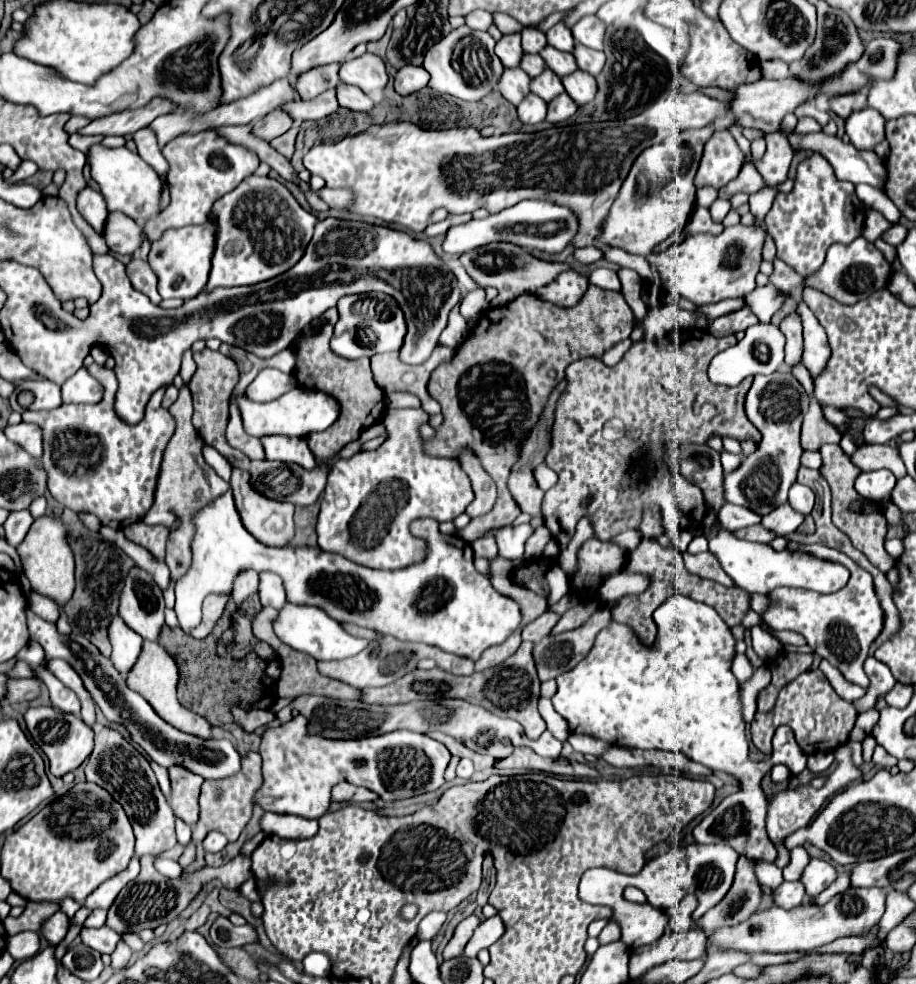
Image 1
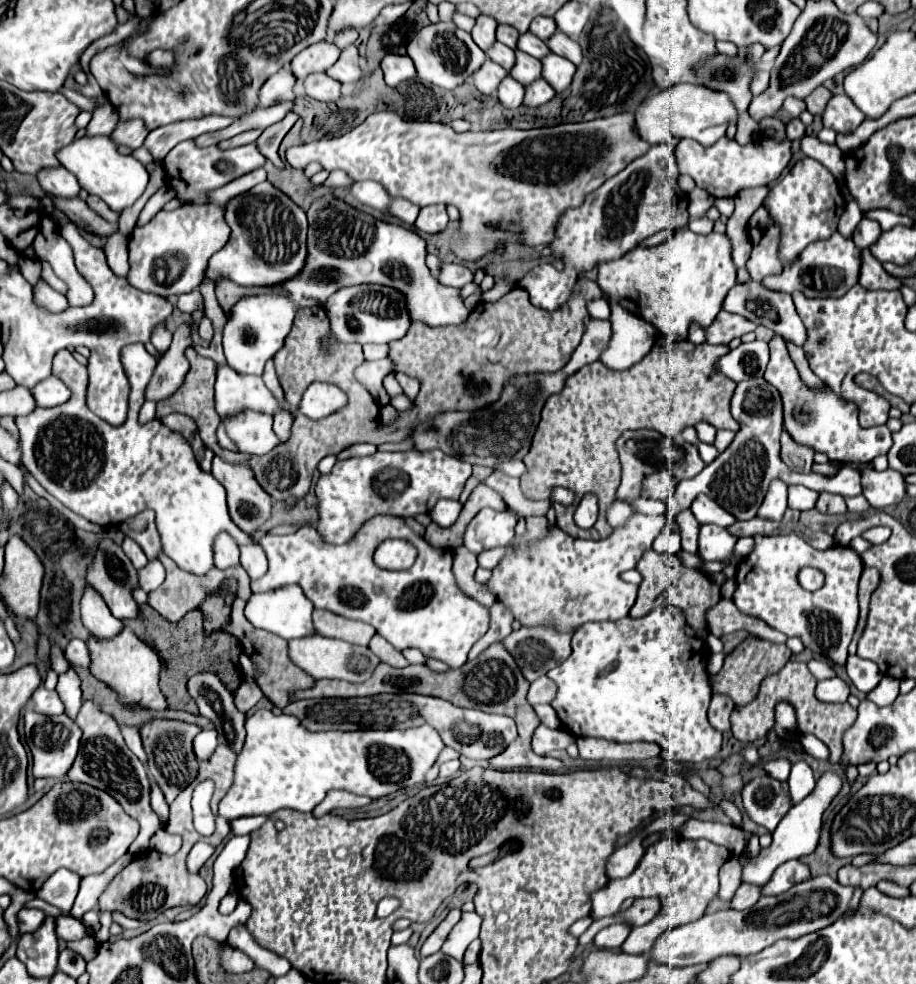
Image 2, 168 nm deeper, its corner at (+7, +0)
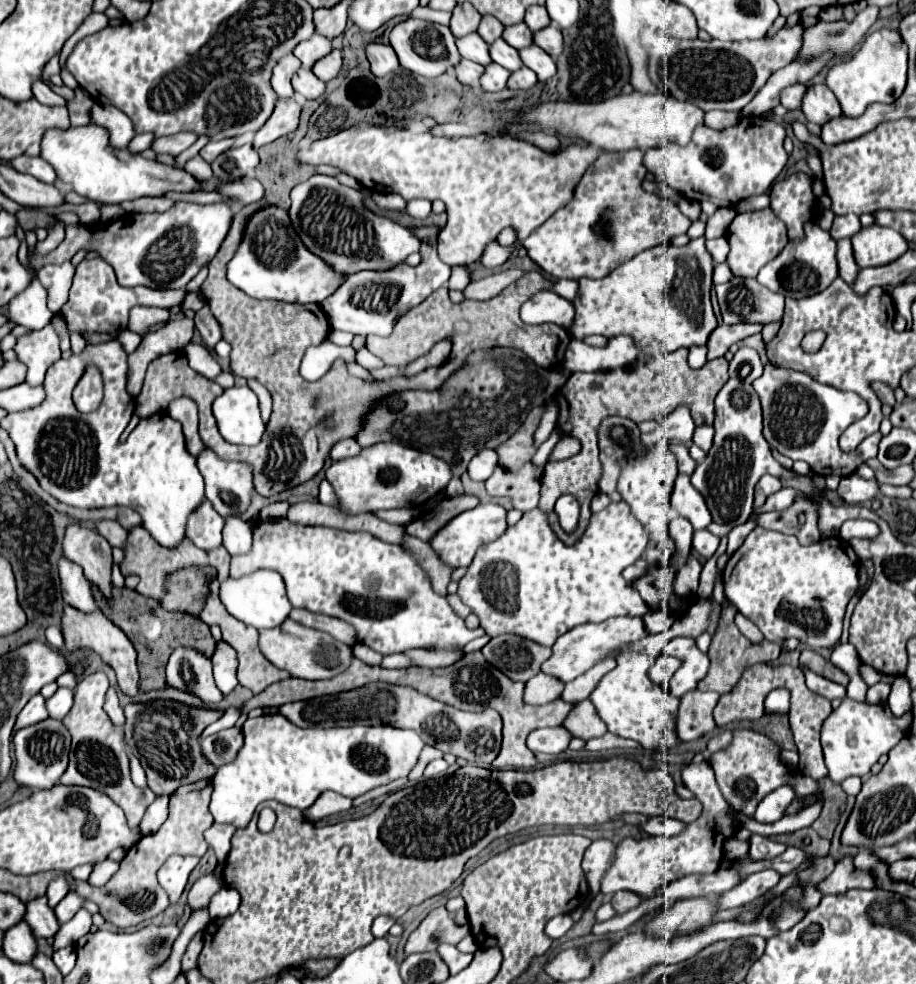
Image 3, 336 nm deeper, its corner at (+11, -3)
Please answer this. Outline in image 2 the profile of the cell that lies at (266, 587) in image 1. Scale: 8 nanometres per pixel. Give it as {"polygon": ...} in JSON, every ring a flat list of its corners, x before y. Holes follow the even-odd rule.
{"polygon":[[263,531,251,533,253,541,243,545,243,547,239,547,239,551,241,551,241,565,249,573,251,579,257,579,257,577,263,575,263,571,267,571,267,557,263,555,263,549,257,543,257,539,261,535,263,535]]}

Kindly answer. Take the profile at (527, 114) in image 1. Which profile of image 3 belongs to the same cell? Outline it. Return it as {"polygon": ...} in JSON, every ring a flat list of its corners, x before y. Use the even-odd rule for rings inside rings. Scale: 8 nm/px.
{"polygon":[[493,62,491,66,485,66,485,74,483,74,481,86,487,92,501,92,501,90,507,88,509,76,511,76,511,72,503,70,503,66,499,66,499,64]]}

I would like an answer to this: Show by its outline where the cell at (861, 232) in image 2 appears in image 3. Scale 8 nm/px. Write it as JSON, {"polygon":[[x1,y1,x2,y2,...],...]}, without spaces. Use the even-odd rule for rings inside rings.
{"polygon":[[845,214,845,216,837,216,837,218,835,218,833,228,831,228,831,236,833,236,835,240,851,238,851,236,855,236,859,230,861,230,859,216,855,216,855,214]]}

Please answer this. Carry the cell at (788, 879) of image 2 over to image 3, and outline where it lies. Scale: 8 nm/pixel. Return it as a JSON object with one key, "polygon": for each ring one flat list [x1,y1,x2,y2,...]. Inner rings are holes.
{"polygon":[[761,870,761,872,749,874,739,886,735,886,735,890,721,894,719,904,721,904,721,908,745,906,745,904,761,898,771,888,775,888,781,882,781,878,783,878,783,874,779,874,777,870]]}

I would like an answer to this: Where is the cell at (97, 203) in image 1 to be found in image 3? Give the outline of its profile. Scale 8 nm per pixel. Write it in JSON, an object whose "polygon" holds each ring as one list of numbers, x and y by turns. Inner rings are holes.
{"polygon":[[23,156,23,158,15,158,15,162,11,162,11,164,13,164,13,168,17,172,31,174,31,176,35,176,37,180,41,180,45,184,57,184,57,180,59,180,53,166,49,162,45,162,43,158,27,158,27,156]]}

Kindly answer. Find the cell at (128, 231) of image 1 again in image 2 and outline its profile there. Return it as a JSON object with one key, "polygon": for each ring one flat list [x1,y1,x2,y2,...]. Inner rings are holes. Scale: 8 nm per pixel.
{"polygon":[[49,195,49,197,53,201,53,205,59,211,63,211,71,221,75,221,81,229,91,231,95,235,103,235,105,239,117,231,115,223,109,223,103,217,99,217,95,211,91,211,87,207,85,201,81,201,81,199,55,199,55,195]]}

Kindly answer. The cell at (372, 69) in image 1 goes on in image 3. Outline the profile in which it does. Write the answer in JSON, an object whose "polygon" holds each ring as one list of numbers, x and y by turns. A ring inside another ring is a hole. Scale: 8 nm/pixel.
{"polygon":[[333,50,331,54,327,54,327,58,321,58,313,66,313,72,315,72,315,76,319,80,329,82,329,80,333,80,333,78,339,76,341,68,343,68,343,54,341,54,341,50]]}

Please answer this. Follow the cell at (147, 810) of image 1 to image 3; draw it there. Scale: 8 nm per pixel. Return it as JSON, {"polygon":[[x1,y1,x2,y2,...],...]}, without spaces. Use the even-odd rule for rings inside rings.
{"polygon":[[103,672,87,676,75,688,75,704,67,714,67,718,63,718,63,724,73,736,73,746,69,754,69,768,61,776,61,784,89,786,107,794,115,804,123,808,129,826,137,828,145,816,147,806,153,802,153,792,141,790,131,782,129,754,127,754,123,728,115,728,107,712,103,710,107,690,109,690,109,680]]}

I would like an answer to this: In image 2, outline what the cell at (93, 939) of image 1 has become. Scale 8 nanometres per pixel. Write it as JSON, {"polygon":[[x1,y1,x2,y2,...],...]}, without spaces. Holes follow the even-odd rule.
{"polygon":[[59,915,55,917,55,933,65,941,77,941,85,937,85,927,71,915]]}

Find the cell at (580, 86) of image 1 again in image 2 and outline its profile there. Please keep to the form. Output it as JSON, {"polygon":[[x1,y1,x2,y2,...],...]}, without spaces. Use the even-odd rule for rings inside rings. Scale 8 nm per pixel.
{"polygon":[[555,53,547,55,547,59,541,59,543,63,543,79,557,91,565,91,571,85,571,79,575,75,575,65]]}

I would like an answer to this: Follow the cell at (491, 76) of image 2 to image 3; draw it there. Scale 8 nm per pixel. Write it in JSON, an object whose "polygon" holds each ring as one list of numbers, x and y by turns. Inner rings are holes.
{"polygon":[[461,60,459,66,455,68,455,74,457,74,457,80,465,86,477,86,479,84,479,78,483,76,485,72,485,66,477,64,477,62,471,62,471,60]]}

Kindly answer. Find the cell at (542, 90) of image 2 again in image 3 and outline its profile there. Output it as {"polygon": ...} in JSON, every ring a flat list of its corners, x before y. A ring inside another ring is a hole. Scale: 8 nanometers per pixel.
{"polygon":[[529,68,517,70,515,74,511,74,511,78,509,78,509,82,507,82,509,90,529,90,529,88,533,88,535,84,537,84,537,76,535,76,535,72,531,72]]}

